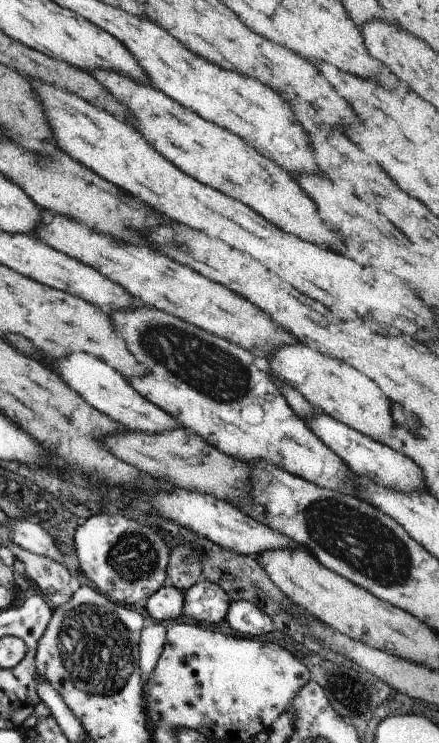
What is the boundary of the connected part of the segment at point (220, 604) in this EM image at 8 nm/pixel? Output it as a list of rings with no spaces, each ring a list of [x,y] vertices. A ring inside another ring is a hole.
[[[200,580],[184,592],[183,614],[194,618],[199,624],[216,624],[229,614],[228,594],[214,582]]]

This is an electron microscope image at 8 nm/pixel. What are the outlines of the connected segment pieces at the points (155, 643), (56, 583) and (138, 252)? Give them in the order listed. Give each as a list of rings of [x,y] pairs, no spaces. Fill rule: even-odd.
[[[149,621],[141,632],[140,666],[142,680],[148,680],[166,644],[166,628],[159,622]]]
[[[10,540],[2,545],[10,548],[15,558],[24,564],[26,574],[33,582],[34,591],[40,593],[52,608],[61,607],[72,598],[72,576],[64,564],[30,552]]]
[[[42,210],[41,216],[41,227],[37,228],[34,236],[38,236],[52,248],[98,269],[98,272],[116,284],[121,284],[122,288],[144,305],[167,312],[173,317],[237,344],[255,357],[266,357],[279,347],[300,342],[257,305],[236,294],[233,289],[212,282],[210,278],[204,278],[196,270],[182,266],[160,252],[154,252],[150,246],[140,248],[124,244],[109,234],[95,232],[85,224],[52,211]]]

